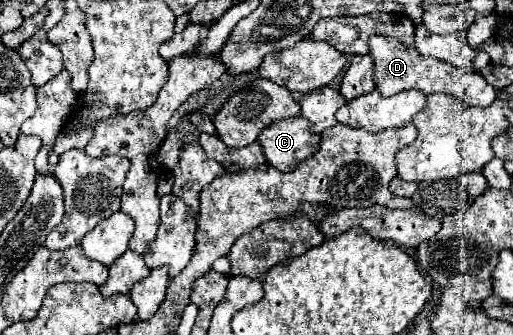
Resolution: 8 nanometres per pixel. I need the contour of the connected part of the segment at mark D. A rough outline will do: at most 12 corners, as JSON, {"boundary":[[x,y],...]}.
{"boundary":[[389,36],[369,38],[375,88],[447,92],[489,106],[477,70],[423,58]]}

